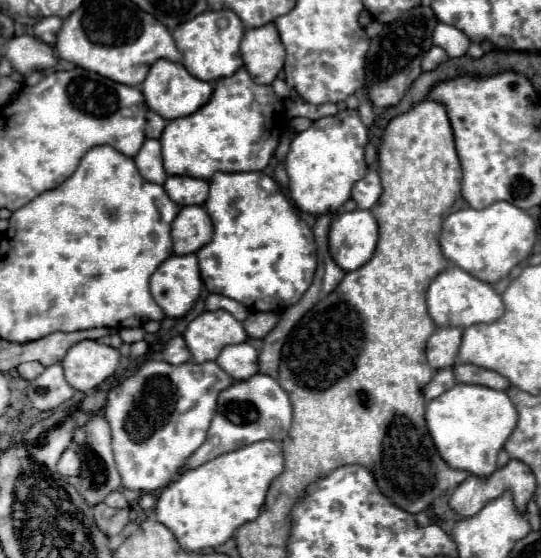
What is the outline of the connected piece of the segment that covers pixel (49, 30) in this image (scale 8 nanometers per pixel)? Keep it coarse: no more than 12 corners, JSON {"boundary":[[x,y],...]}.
{"boundary":[[46,17],[34,25],[34,35],[54,45],[62,19]]}

